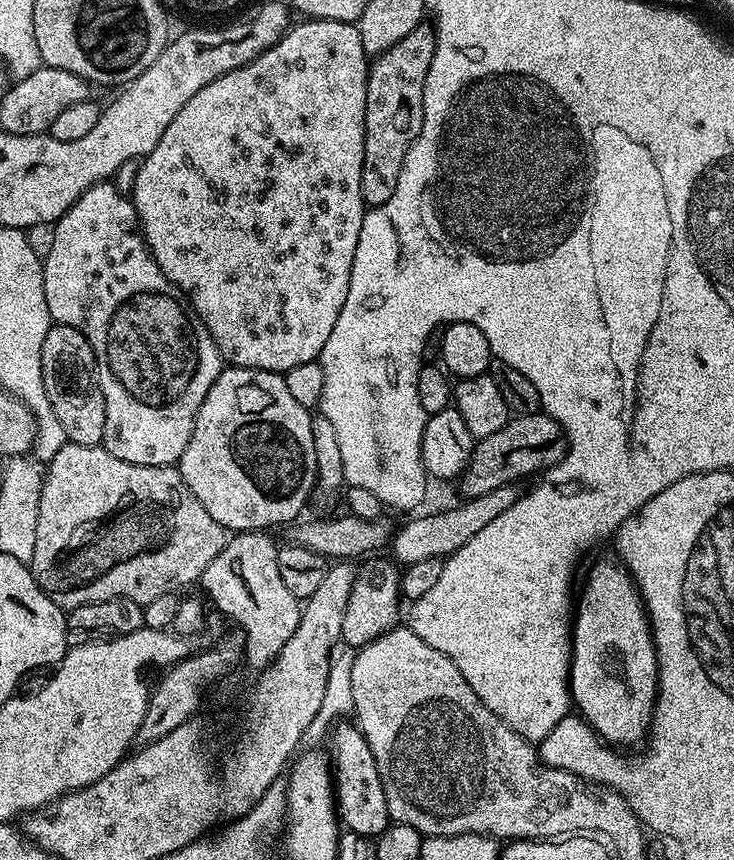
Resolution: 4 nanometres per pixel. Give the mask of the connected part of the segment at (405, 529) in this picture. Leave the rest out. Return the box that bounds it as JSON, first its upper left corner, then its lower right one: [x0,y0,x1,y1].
[390,484,521,566]

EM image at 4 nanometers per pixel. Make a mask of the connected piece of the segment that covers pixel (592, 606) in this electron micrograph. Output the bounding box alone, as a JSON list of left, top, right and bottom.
[568,560,660,746]

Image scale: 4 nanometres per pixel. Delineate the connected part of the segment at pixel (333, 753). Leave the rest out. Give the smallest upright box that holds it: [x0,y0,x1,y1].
[326,723,390,838]

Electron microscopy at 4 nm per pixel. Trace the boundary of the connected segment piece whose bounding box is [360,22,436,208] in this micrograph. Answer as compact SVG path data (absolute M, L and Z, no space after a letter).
M422 22L402 42L390 46L371 61L366 86L366 114L364 115L364 161L360 193L365 205L377 208L394 194L402 162L410 146L422 130L424 117L424 83L436 49L433 25Z

